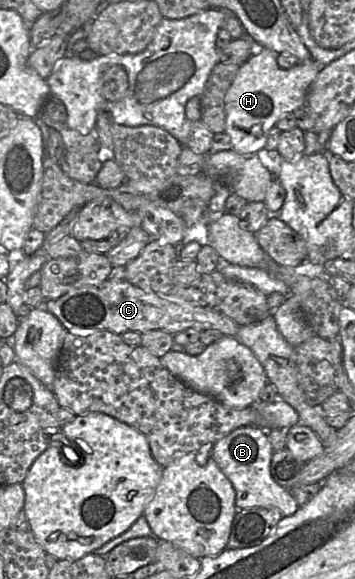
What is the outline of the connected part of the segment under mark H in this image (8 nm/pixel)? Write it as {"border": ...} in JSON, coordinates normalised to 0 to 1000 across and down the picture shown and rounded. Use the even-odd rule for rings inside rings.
{"border":[[[721,78],[718,92],[676,114],[634,164],[634,230],[648,235],[654,259],[676,266],[724,264],[746,254],[755,228],[769,218],[777,218],[780,209],[797,199],[825,195],[837,187],[862,180],[870,152],[907,117],[907,112],[876,100],[842,107],[817,119],[794,119],[780,109],[780,95],[783,92],[769,86],[744,81],[724,81]],[[718,216],[730,216],[738,221],[741,233],[724,237],[699,228]]]}

